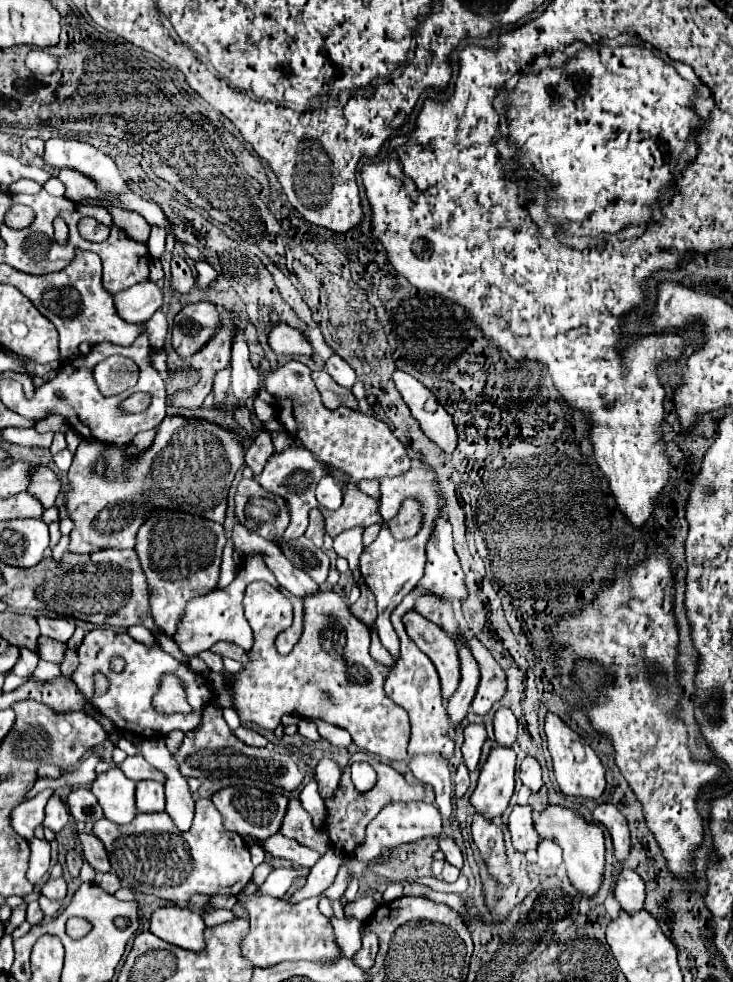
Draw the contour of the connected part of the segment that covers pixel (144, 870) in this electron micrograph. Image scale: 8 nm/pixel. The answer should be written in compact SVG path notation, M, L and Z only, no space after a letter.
M209 798L197 800L193 826L187 832L181 832L167 812L153 812L137 814L135 820L125 826L101 818L93 826L93 834L105 844L111 868L121 878L123 886L163 900L189 900L195 892L207 896L237 896L253 874L253 862L245 840L223 828L221 814L213 808Z

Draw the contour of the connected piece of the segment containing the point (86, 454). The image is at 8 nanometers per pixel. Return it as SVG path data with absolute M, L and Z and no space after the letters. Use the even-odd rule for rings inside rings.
M165 416L157 428L153 444L135 456L127 454L129 444L101 444L99 440L81 440L73 464L67 472L67 490L63 492L65 508L69 518L73 520L73 532L67 552L73 554L91 554L103 548L135 548L137 532L143 522L151 516L153 510L177 510L193 516L201 516L213 522L225 520L227 508L227 492L233 482L233 476L243 466L245 456L245 440L233 428L223 428L205 418L185 418L185 416ZM103 458L107 470L103 476L95 474L95 462Z

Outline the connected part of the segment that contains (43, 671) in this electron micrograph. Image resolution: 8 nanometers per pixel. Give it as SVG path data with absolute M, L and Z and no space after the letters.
M39 660L39 666L37 666L37 670L33 672L31 678L41 680L41 682L47 682L47 680L57 678L59 674L61 674L61 666L59 666L59 664L51 664L51 662L43 662L43 660Z

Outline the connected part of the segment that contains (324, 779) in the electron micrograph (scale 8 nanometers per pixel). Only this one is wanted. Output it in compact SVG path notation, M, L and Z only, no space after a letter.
M325 758L315 766L315 778L319 782L319 794L323 798L333 796L335 788L339 786L339 778L341 778L341 768L337 762Z

